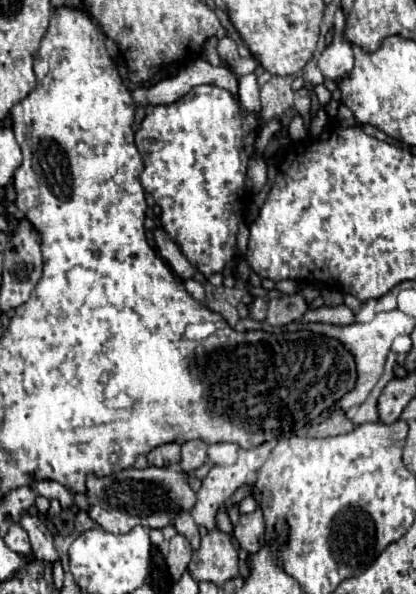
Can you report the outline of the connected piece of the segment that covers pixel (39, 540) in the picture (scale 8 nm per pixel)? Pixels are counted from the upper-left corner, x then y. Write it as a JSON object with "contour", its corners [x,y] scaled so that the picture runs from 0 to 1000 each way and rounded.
{"contour":[[[55,865],[55,872],[46,875],[46,882],[65,892],[75,919],[79,919],[79,939],[89,943],[118,943],[132,946],[142,939],[132,919],[127,919],[127,902],[123,896],[108,889],[108,882],[75,865]]]}

